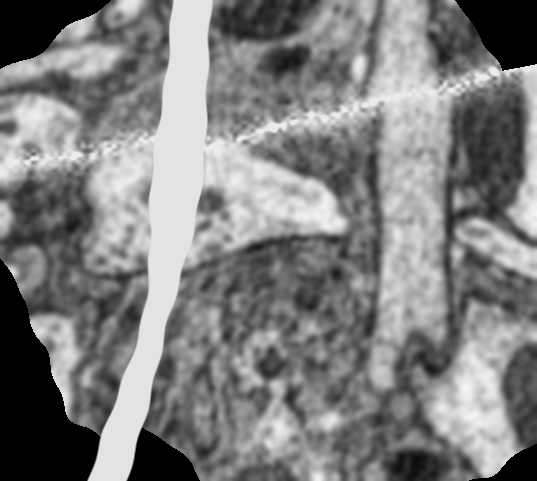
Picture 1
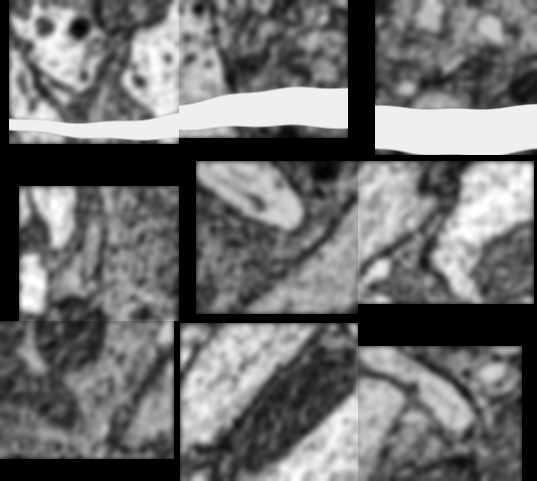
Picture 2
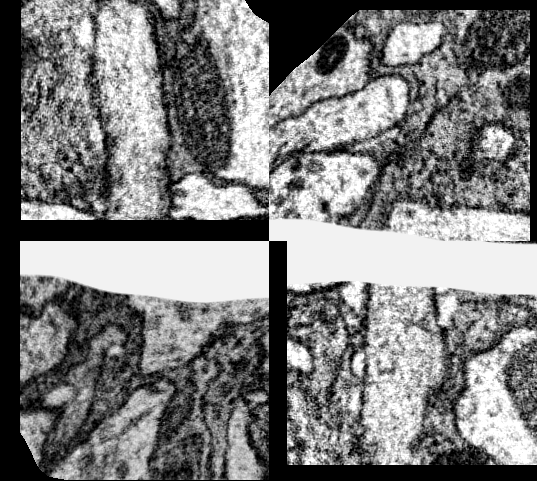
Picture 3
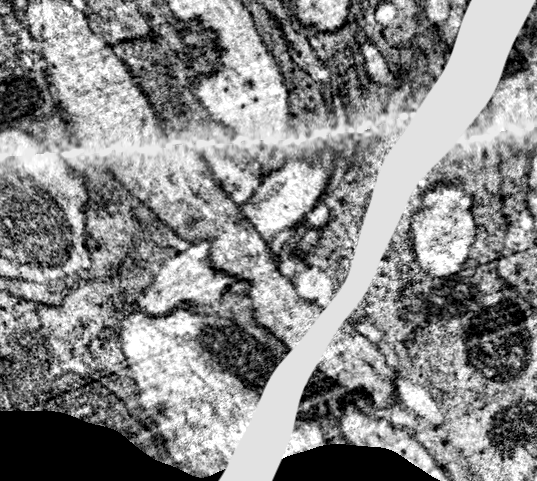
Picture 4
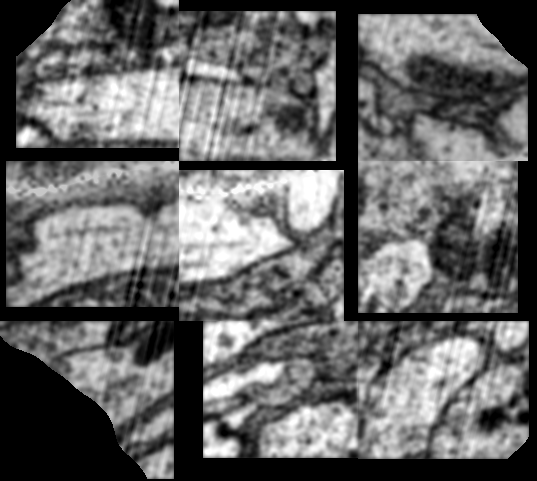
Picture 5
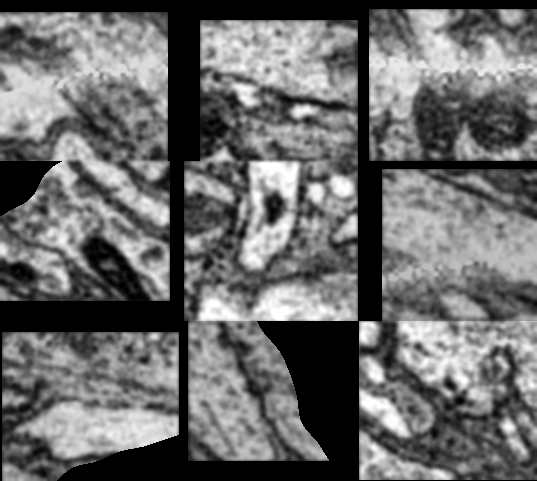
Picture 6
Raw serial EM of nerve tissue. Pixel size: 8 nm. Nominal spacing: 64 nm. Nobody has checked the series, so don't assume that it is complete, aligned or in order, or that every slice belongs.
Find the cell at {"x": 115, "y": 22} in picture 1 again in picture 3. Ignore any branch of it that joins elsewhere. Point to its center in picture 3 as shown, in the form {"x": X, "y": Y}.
{"x": 407, "y": 43}

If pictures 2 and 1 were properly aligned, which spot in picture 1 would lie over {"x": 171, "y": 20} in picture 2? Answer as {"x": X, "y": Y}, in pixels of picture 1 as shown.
{"x": 108, "y": 219}

